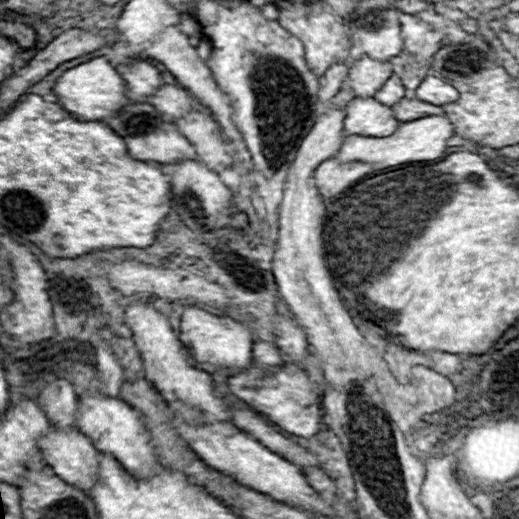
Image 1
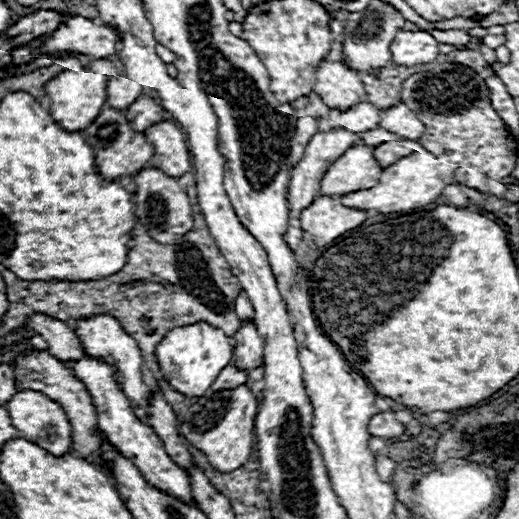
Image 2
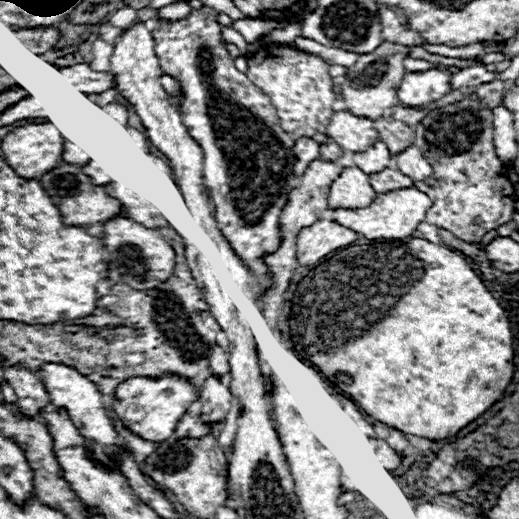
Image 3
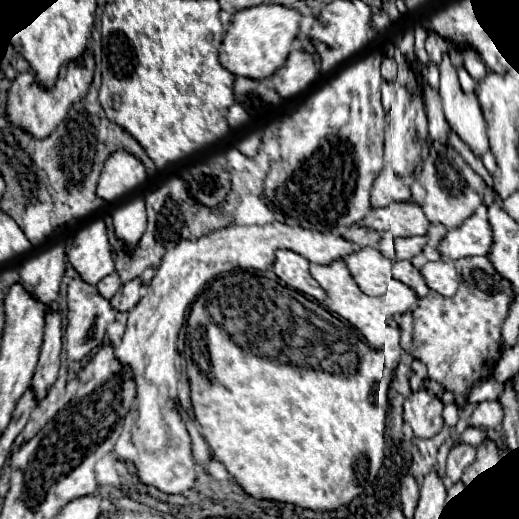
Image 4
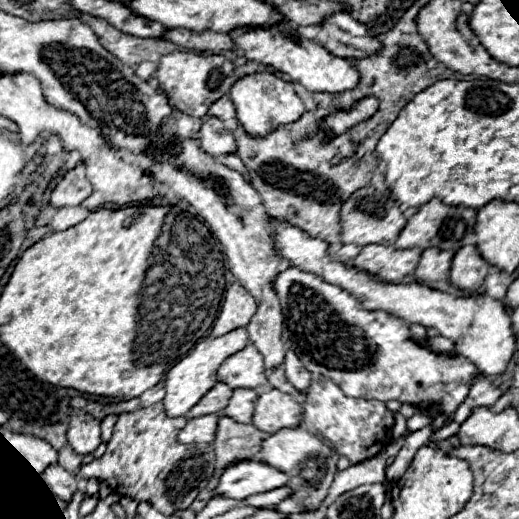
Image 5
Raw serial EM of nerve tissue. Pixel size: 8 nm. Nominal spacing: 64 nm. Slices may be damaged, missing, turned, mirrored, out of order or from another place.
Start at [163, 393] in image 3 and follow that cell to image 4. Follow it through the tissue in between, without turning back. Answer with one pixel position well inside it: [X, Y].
[91, 255]

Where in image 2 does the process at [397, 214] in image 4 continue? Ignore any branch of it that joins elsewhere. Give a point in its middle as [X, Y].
[341, 86]

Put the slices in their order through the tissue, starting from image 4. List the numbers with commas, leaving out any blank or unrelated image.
4, 1, 5, 3, 2

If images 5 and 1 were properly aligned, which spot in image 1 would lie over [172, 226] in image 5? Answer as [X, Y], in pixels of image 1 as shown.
[361, 281]

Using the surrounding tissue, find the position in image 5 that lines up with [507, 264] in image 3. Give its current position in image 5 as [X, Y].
[77, 429]

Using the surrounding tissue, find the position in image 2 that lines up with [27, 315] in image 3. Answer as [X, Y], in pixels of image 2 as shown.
[60, 277]

